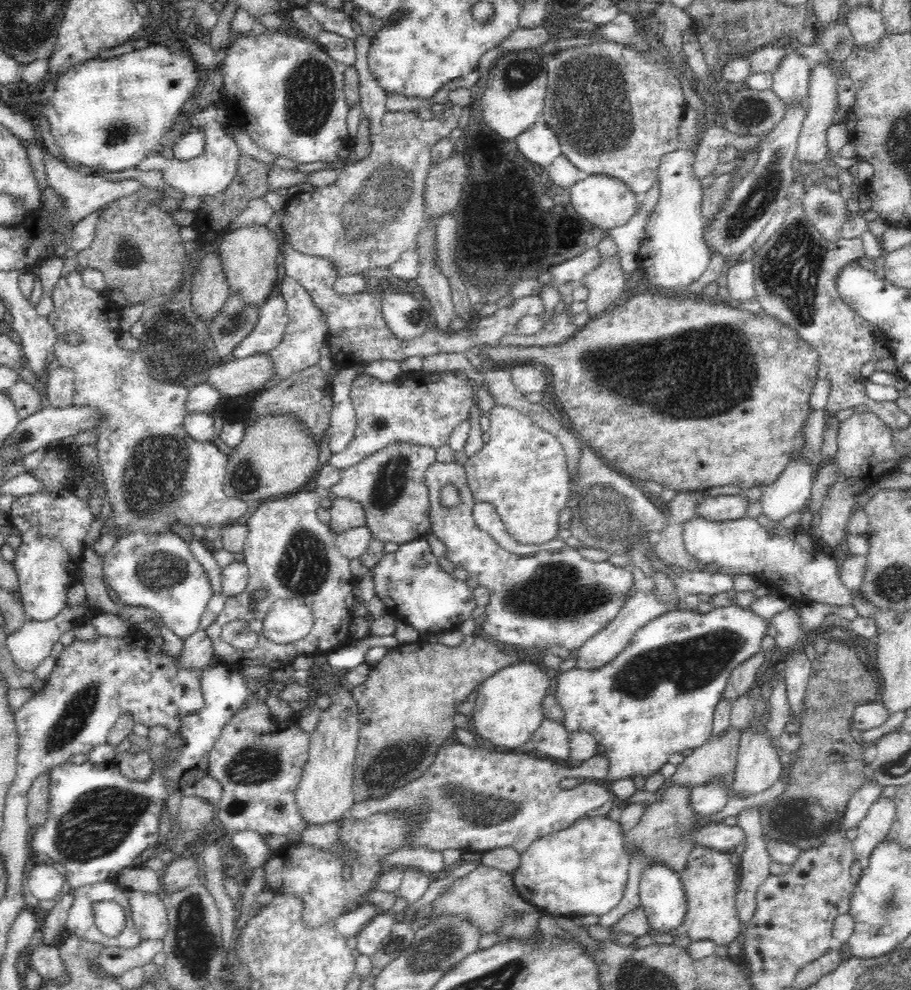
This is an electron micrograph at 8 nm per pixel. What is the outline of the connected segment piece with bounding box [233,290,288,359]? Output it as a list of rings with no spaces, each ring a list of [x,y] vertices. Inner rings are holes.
[[[276,290],[260,308],[261,314],[256,327],[233,351],[235,359],[268,355],[268,352],[274,351],[282,343],[288,322],[284,297]]]

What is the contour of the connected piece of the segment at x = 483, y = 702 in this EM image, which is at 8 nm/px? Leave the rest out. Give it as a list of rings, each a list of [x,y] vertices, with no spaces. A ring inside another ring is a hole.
[[[540,662],[516,663],[494,672],[478,686],[473,732],[476,732],[476,736],[480,734],[482,740],[500,748],[508,748],[508,751],[531,740],[534,730],[538,730],[545,718],[542,698],[553,688],[554,675]]]

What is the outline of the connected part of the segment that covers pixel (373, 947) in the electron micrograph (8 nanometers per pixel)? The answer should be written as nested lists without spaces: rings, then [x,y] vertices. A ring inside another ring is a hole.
[[[378,914],[364,925],[356,934],[357,949],[360,954],[372,956],[380,946],[391,938],[390,930],[403,916],[396,914]]]

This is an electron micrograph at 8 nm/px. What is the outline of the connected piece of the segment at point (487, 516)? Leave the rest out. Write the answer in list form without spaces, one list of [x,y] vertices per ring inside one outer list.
[[[477,502],[473,508],[473,517],[478,527],[487,532],[492,538],[495,538],[500,546],[505,547],[506,550],[513,551],[514,554],[534,554],[541,550],[557,551],[570,542],[553,538],[550,542],[544,542],[544,544],[520,544],[512,538],[512,535],[508,534],[502,519],[500,519],[500,514],[490,502]]]

